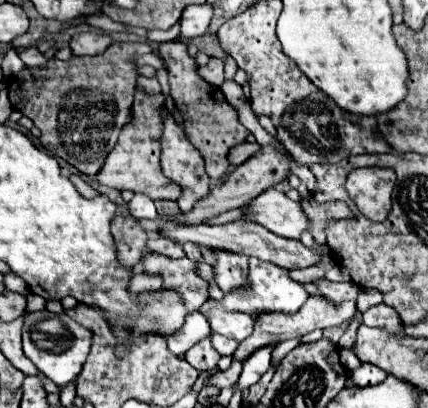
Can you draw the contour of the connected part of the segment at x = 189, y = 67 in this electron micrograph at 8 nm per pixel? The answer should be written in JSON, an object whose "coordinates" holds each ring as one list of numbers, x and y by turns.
{"coordinates":[[163,42,159,46,159,54,167,64,169,72,169,88,171,88,171,98,175,100,175,106,181,112,183,118,183,128,187,132,189,142,201,152,205,160,205,170,211,180,221,180,229,172,229,160,227,154,233,146,243,144,247,136,251,134,241,122,237,108,227,102,223,92,211,84,207,84,195,70,193,58,187,54,187,44,183,42]]}

